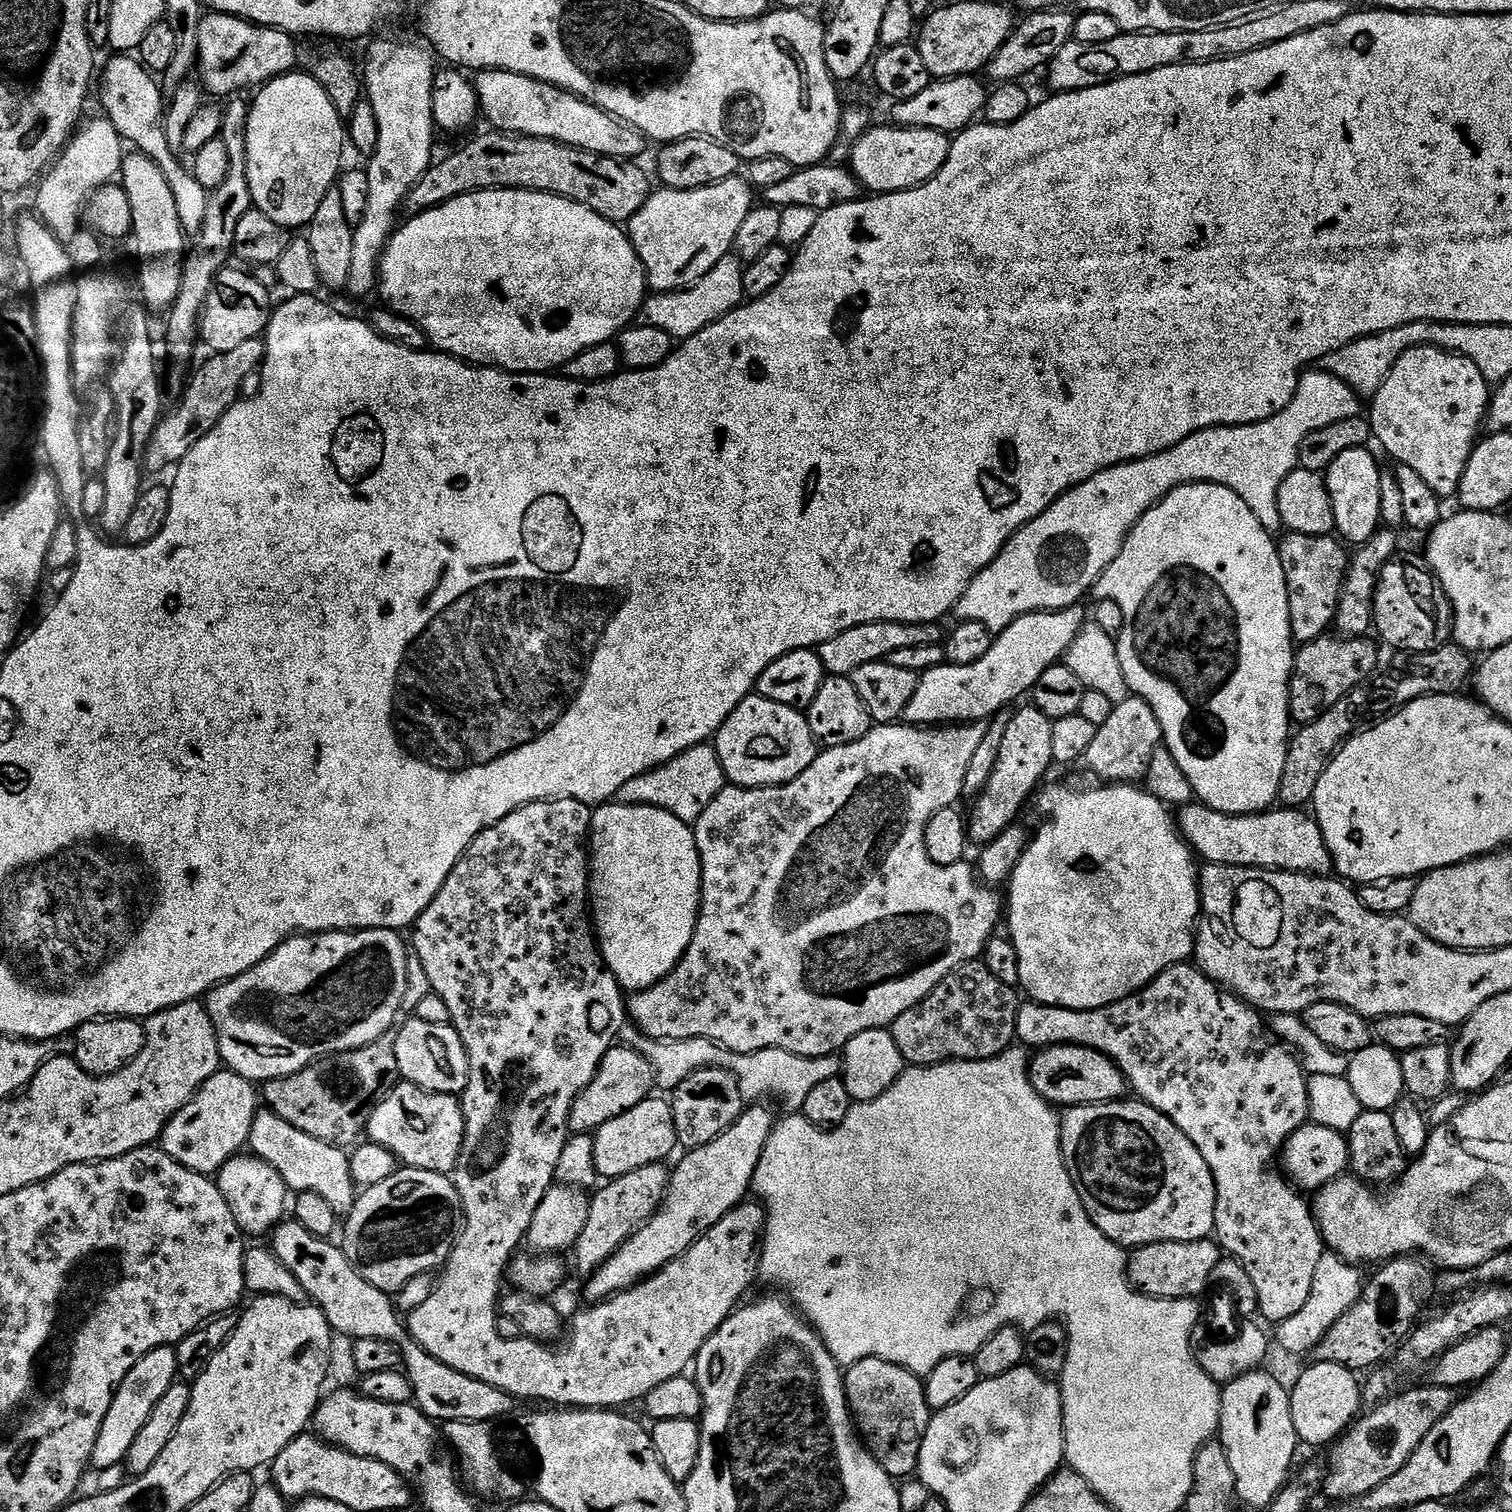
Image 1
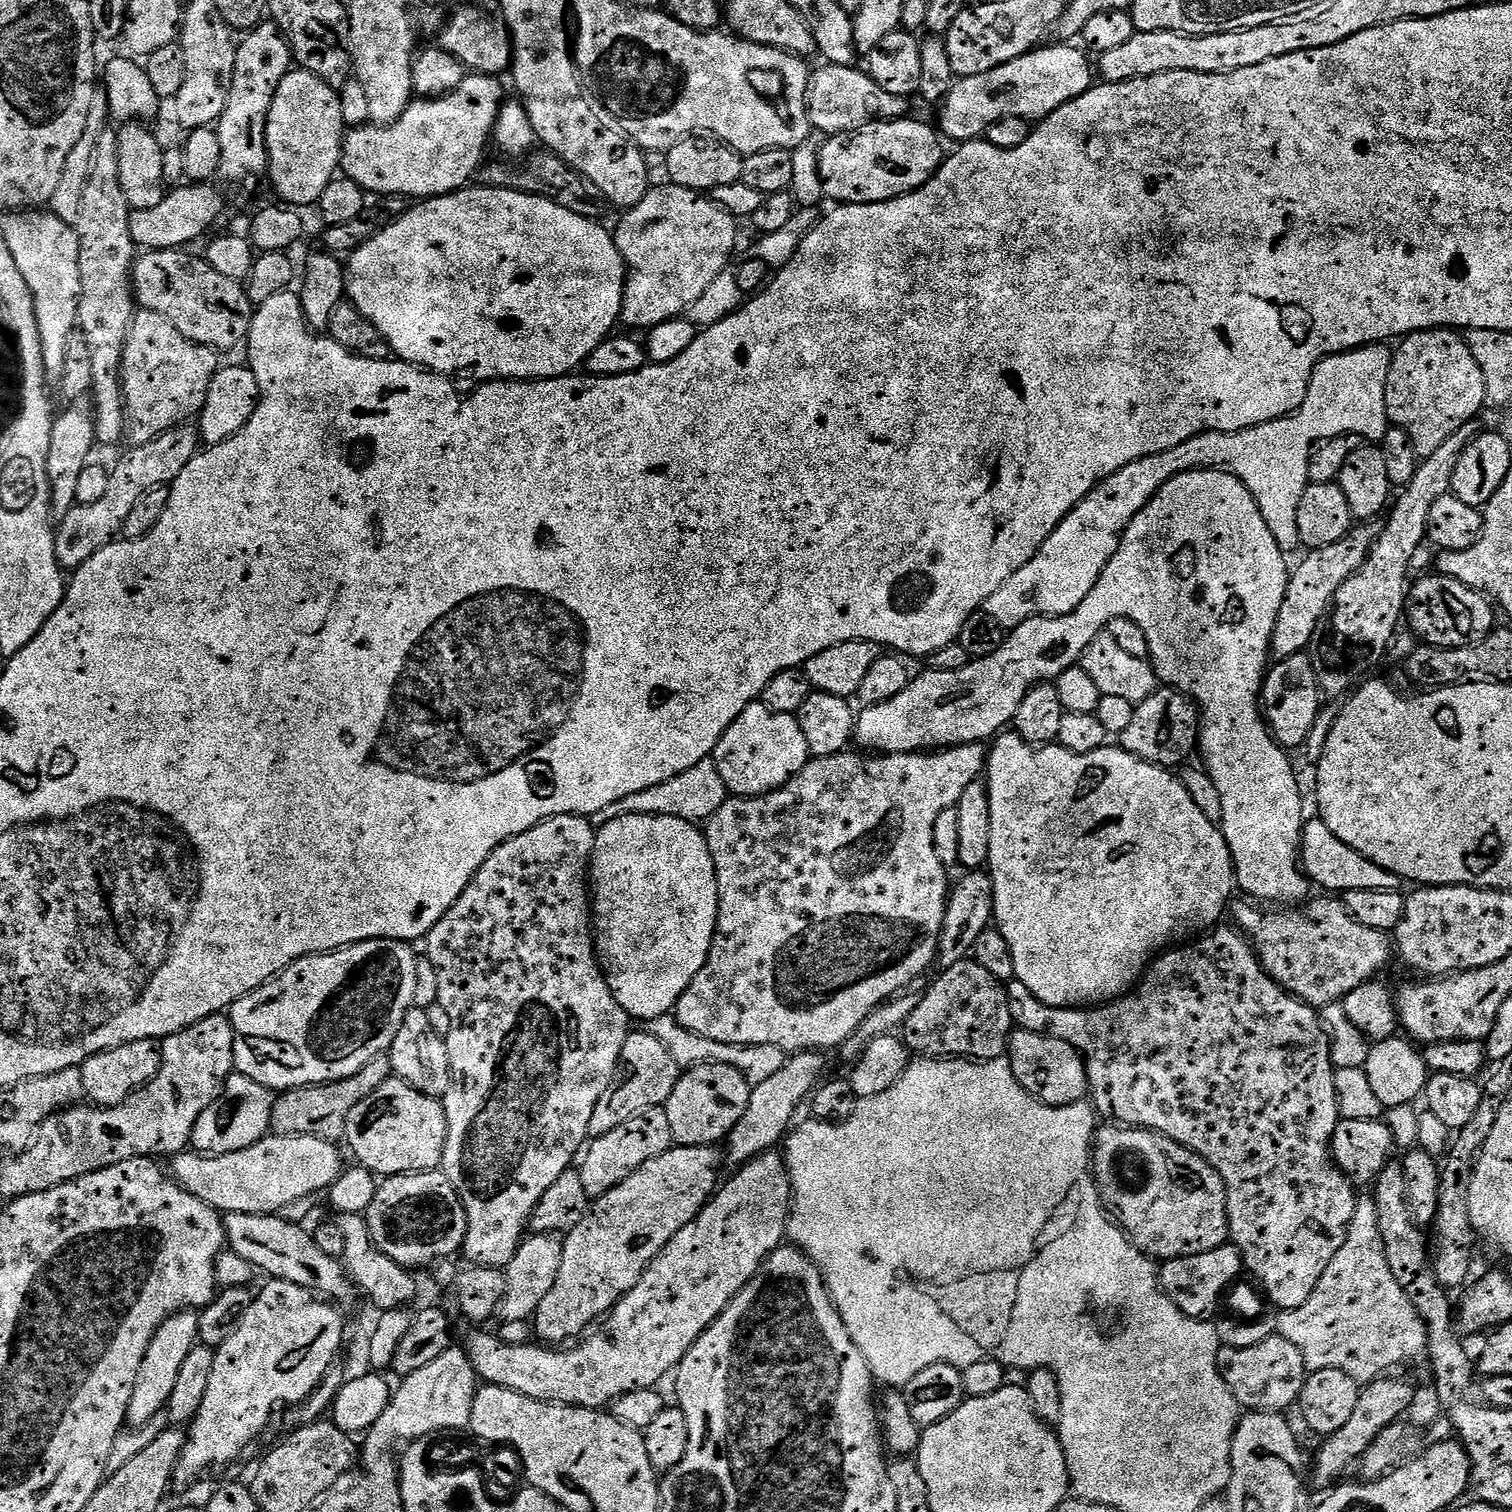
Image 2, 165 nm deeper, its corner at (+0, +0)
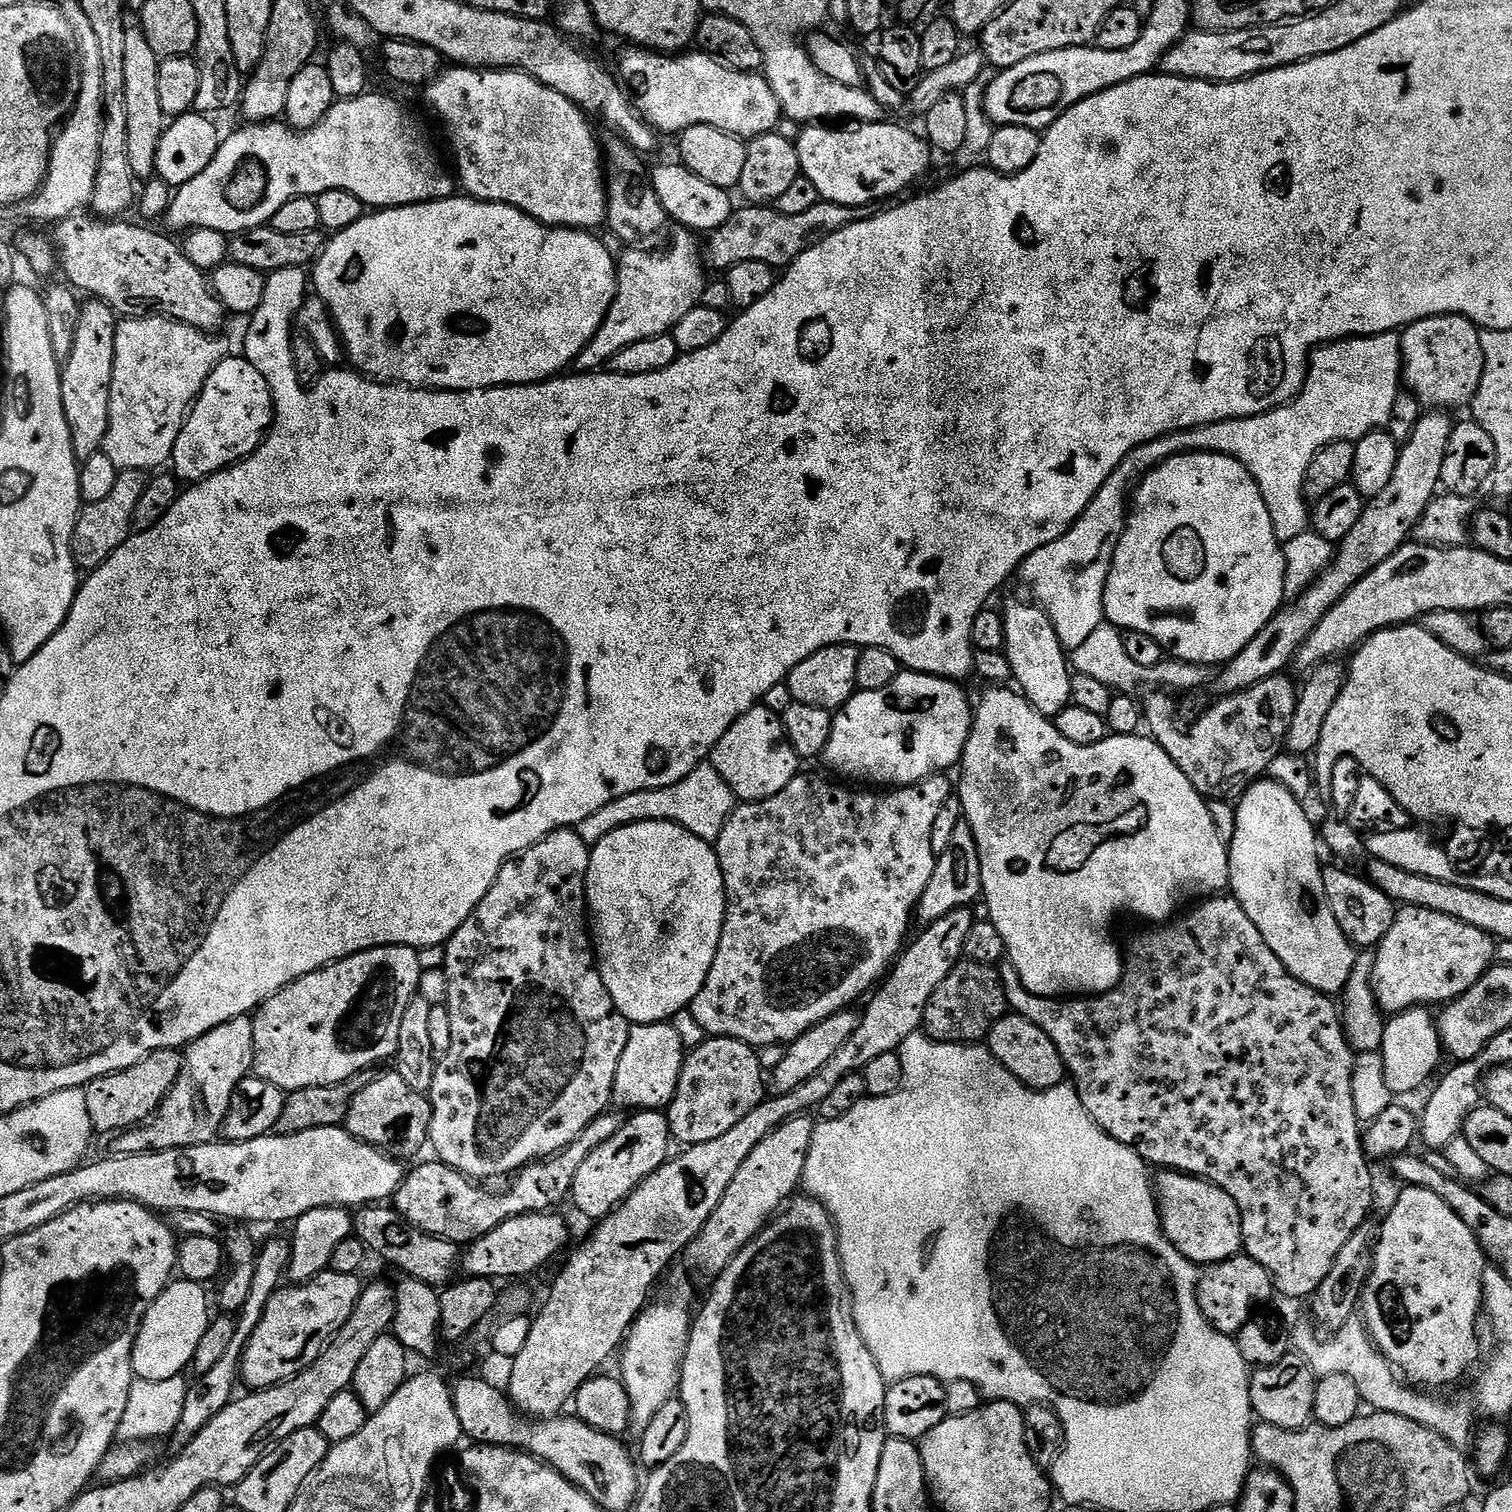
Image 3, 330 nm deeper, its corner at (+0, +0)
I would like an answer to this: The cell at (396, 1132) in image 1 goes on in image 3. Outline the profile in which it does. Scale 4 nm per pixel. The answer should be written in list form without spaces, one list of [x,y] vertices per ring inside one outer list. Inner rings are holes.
[[[389,1070],[385,1076],[377,1075],[350,1102],[346,1127],[350,1135],[370,1146],[387,1152],[393,1158],[412,1156],[429,1143],[428,1127],[432,1121],[432,1105],[425,1093],[406,1086],[406,1078]]]

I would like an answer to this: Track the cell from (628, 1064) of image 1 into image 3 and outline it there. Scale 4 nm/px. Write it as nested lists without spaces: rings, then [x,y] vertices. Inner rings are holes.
[[[670,1022],[663,1024],[634,1024],[629,1027],[626,1050],[622,1050],[622,1058],[618,1058],[618,1070],[614,1074],[612,1087],[612,1104],[617,1109],[628,1110],[664,1110],[674,1098],[678,1090],[678,1078],[684,1069],[686,1049],[682,1038],[678,1038],[678,1030]]]

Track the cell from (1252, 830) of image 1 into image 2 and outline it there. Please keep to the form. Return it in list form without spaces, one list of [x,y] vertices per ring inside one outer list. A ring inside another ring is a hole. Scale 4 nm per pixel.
[[[1319,818],[1309,819],[1302,833],[1302,871],[1313,885],[1328,894],[1343,894],[1350,890],[1397,890],[1401,877],[1390,870],[1370,862],[1358,850],[1346,846],[1330,826]]]

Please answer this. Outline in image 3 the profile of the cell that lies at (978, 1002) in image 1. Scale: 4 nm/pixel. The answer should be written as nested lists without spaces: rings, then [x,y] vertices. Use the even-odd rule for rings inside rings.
[[[971,962],[957,963],[950,974],[930,994],[930,1002],[926,1002],[922,1031],[931,1040],[943,1044],[980,1044],[987,1041],[994,1022],[1009,1015],[1010,1009],[1006,990],[1000,981],[999,971],[986,964]]]

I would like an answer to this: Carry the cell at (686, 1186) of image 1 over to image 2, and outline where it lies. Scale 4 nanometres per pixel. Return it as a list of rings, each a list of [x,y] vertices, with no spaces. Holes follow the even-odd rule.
[[[816,1050],[789,1055],[782,1070],[775,1072],[767,1082],[753,1087],[750,1102],[746,1106],[746,1114],[742,1114],[742,1118],[738,1118],[734,1130],[726,1138],[727,1163],[729,1160],[730,1163],[736,1164],[735,1166],[743,1166],[749,1160],[761,1156],[763,1152],[773,1151],[789,1135],[796,1111],[803,1104],[805,1107],[806,1101],[813,1095],[817,1085],[821,1083],[820,1071],[824,1068],[824,1060],[820,1056],[823,1055]],[[776,1143],[778,1144],[776,1145]]]

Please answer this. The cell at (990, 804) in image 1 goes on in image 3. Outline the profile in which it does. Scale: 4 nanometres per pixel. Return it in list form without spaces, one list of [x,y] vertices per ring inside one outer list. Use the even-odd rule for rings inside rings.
[[[1028,598],[1010,601],[1005,608],[1002,608],[1002,615],[1004,618],[1004,646],[1002,651],[1004,657],[1010,662],[1015,687],[1020,695],[1030,702],[1030,706],[1034,706],[1034,710],[1038,710],[1038,714],[1055,718],[1062,709],[1067,708],[1072,703],[1070,682],[1074,673],[1070,667],[1066,650],[1060,644],[1060,639],[1050,622],[1050,618],[1039,604]]]

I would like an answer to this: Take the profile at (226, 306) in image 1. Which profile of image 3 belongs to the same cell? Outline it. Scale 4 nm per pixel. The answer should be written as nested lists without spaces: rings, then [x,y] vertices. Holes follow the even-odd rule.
[[[77,214],[59,221],[51,229],[55,255],[58,257],[58,268],[64,271],[63,279],[77,293],[87,294],[112,307],[120,318],[134,316],[167,316],[183,324],[194,326],[200,332],[213,334],[221,331],[226,313],[222,302],[212,290],[209,277],[198,266],[190,262],[179,243],[160,232],[151,232],[152,228],[136,224],[120,224],[124,222],[97,222],[91,215]]]

